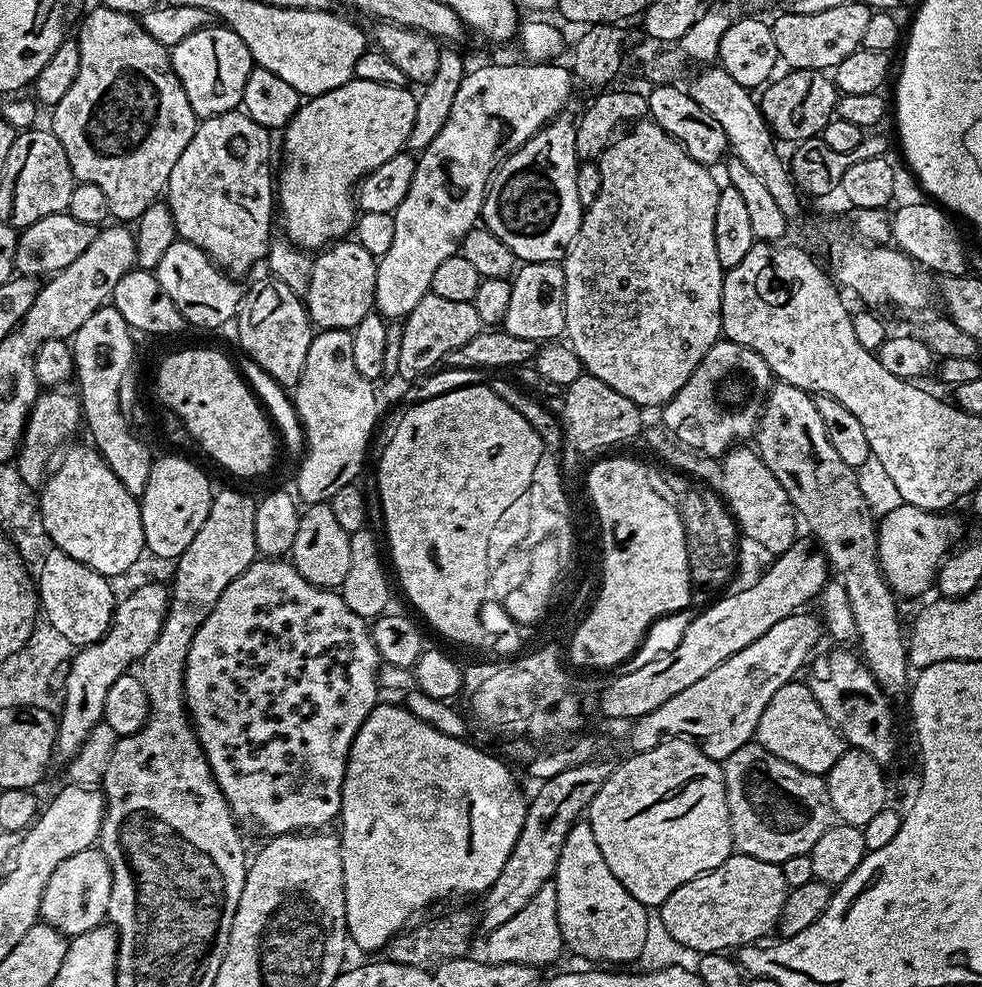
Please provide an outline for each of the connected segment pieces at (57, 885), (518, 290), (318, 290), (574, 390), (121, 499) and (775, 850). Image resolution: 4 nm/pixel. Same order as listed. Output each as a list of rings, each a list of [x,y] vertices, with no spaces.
[[[95,847],[82,850],[74,858],[66,858],[50,878],[40,903],[43,923],[52,925],[68,938],[86,934],[105,923],[111,893],[112,868],[104,853]]]
[[[521,263],[515,269],[510,283],[510,306],[506,306],[506,314],[502,321],[503,331],[514,334],[514,338],[526,338],[537,342],[556,342],[565,335],[564,330],[564,269],[559,263],[547,264]]]
[[[344,238],[325,247],[313,259],[306,307],[308,318],[317,329],[351,330],[356,327],[358,322],[362,322],[362,318],[367,312],[373,311],[376,298],[377,263],[377,257],[371,256],[362,245],[357,244],[352,238]]]
[[[581,374],[574,382],[570,382],[563,389],[564,416],[562,424],[566,429],[566,440],[573,444],[580,452],[596,452],[599,448],[612,448],[615,444],[624,444],[641,435],[640,415],[642,409],[639,404],[626,398],[626,394],[618,394],[606,382],[598,378]]]
[[[87,446],[88,448],[72,448],[60,460],[60,465],[47,473],[46,479],[43,481],[40,492],[40,508],[38,504],[38,524],[44,527],[43,535],[53,540],[52,544],[57,549],[64,551],[70,558],[76,559],[79,563],[84,563],[87,567],[93,568],[98,574],[107,578],[117,578],[122,575],[131,573],[132,567],[140,560],[140,555],[145,555],[146,549],[144,546],[144,535],[142,534],[142,518],[140,517],[140,502],[137,497],[132,496],[126,490],[126,486],[122,486],[122,482],[118,482],[118,478],[114,474],[114,470],[110,470],[110,466],[103,460],[100,453],[95,447]]]
[[[749,742],[744,744],[722,761],[722,767],[724,769],[724,785],[726,786],[726,802],[728,803],[732,843],[737,853],[753,856],[771,864],[782,865],[786,862],[786,858],[794,858],[798,854],[811,853],[814,842],[818,842],[818,838],[822,838],[822,834],[826,834],[826,830],[834,823],[834,813],[832,811],[832,803],[830,802],[830,790],[828,789],[827,779],[824,776],[816,776],[813,772],[807,772],[790,762],[786,762],[782,758],[778,758],[774,753],[766,751],[760,743]]]

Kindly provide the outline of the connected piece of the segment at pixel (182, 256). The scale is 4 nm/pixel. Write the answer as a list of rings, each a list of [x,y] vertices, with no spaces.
[[[177,238],[154,271],[162,290],[172,299],[174,306],[178,306],[189,325],[220,328],[227,320],[229,323],[240,309],[242,288],[236,285],[239,283],[228,273],[220,271],[203,250],[190,242]]]

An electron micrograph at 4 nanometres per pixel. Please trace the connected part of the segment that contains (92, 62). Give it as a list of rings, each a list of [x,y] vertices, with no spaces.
[[[99,6],[93,8],[93,12],[88,17],[85,15],[79,21],[80,36],[75,37],[78,54],[80,55],[78,58],[78,74],[75,75],[70,90],[66,90],[62,102],[58,102],[56,107],[51,109],[52,124],[50,123],[50,131],[56,135],[58,142],[62,142],[62,150],[66,150],[66,158],[72,167],[73,177],[79,183],[98,186],[102,189],[102,194],[106,194],[109,217],[116,222],[135,222],[139,220],[142,213],[151,204],[155,204],[161,199],[162,193],[167,189],[168,179],[178,162],[178,158],[182,158],[182,150],[186,150],[190,138],[194,138],[198,117],[194,114],[194,110],[186,98],[186,92],[182,90],[179,78],[172,70],[172,57],[169,49],[158,43],[154,38],[150,38],[150,34],[142,27],[141,21],[137,17],[109,8]]]

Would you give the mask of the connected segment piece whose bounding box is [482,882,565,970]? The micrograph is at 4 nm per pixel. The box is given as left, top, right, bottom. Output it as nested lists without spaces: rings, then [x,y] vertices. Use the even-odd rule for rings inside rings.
[[[549,882],[543,884],[508,922],[498,926],[493,932],[487,933],[484,944],[483,959],[489,964],[525,964],[527,968],[543,970],[552,964],[565,951],[562,930],[558,922],[558,898],[556,885]]]

